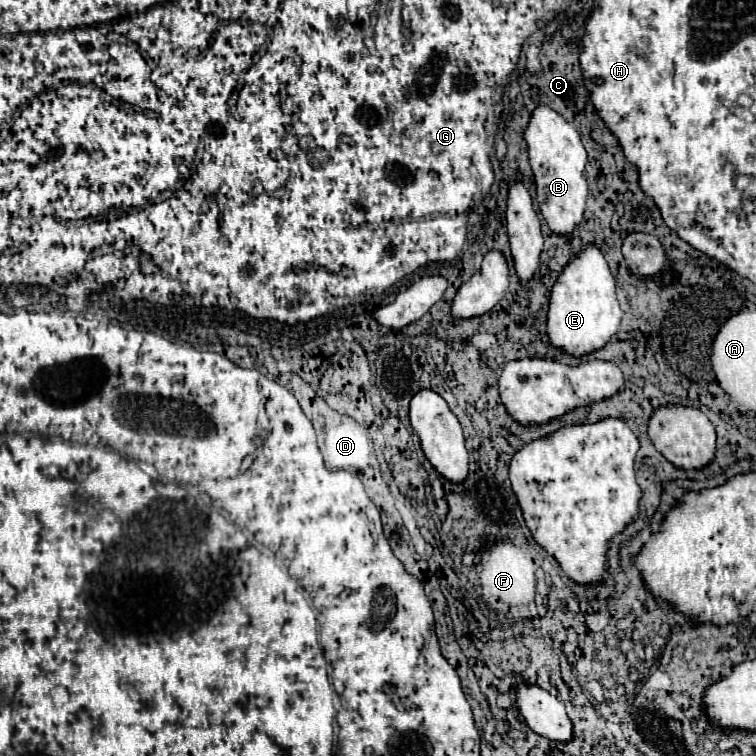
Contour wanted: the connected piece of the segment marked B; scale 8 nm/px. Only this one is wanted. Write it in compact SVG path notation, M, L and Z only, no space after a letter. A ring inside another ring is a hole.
M538 106L532 112L532 120L526 128L524 138L530 152L540 212L554 234L570 236L584 218L588 198L588 182L584 178L584 166L588 164L588 156L586 148L582 146L580 134L558 112L548 106Z

